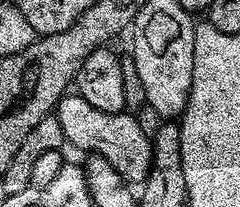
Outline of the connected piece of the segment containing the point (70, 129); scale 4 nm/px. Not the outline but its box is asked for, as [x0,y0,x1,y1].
[56,94,152,186]

